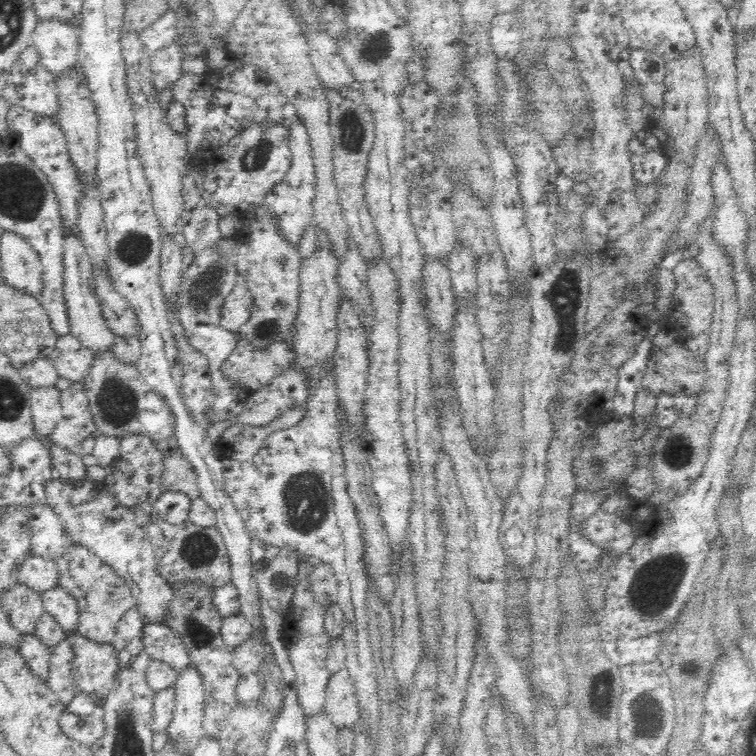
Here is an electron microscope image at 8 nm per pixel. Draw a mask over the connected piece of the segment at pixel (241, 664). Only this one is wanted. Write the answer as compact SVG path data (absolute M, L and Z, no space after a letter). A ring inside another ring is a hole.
M251 634L244 644L234 649L233 666L242 675L260 673L268 653L269 648L265 645L265 640L255 638L255 635Z

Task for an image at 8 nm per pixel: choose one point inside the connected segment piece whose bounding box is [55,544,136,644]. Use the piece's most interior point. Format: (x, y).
(103, 597)

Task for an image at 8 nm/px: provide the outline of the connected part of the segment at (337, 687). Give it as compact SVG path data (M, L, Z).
M347 668L338 669L330 675L325 692L325 712L338 728L352 728L360 718L356 698L356 688Z

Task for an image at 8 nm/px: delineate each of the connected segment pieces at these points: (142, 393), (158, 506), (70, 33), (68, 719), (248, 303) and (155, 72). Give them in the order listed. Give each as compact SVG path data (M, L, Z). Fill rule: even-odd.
M112 351L95 353L82 383L89 400L89 412L100 435L121 438L126 434L143 434L153 440L174 436L175 416L168 403L146 384L137 365L116 359Z
M163 491L163 494L152 504L154 516L170 525L180 525L189 521L192 499L182 492Z
M39 19L34 30L34 48L38 50L42 65L60 78L64 71L77 68L79 52L79 30L73 24L60 19Z
M66 710L60 715L59 725L63 733L74 740L75 745L84 747L90 747L105 731L103 719L92 715L76 716Z
M238 275L235 280L235 287L222 306L220 321L220 324L231 333L237 333L239 328L248 322L255 306L254 298L246 286L244 277Z
M172 42L165 48L149 56L151 61L152 83L158 95L165 88L173 86L182 74L182 46Z

